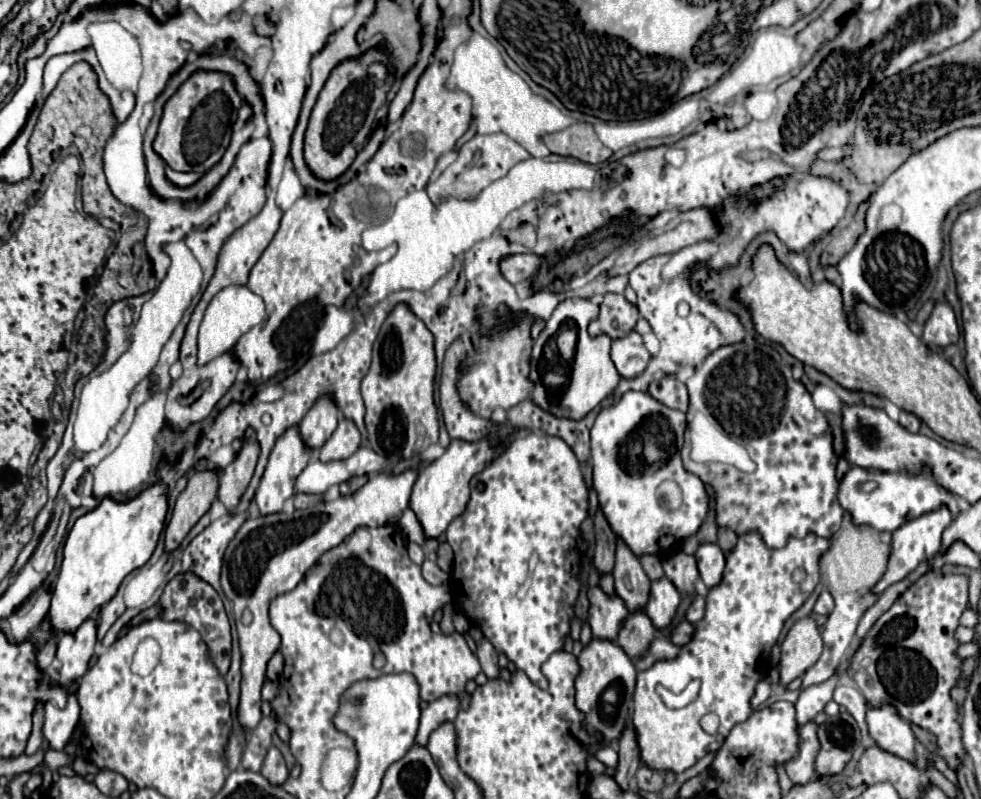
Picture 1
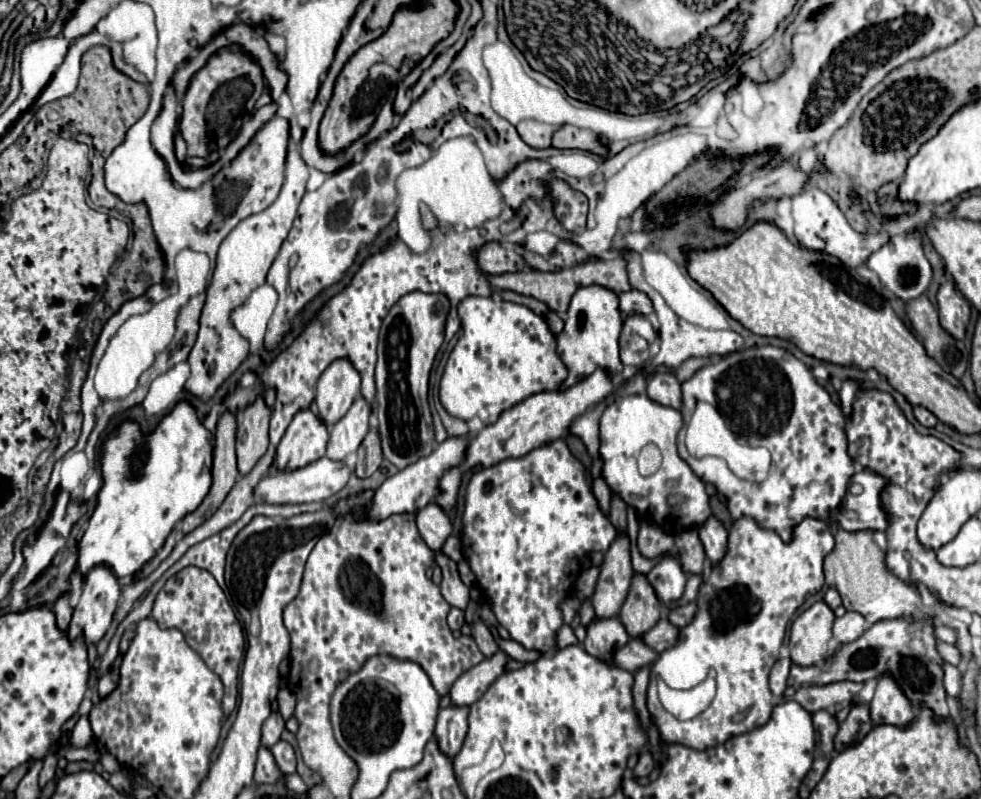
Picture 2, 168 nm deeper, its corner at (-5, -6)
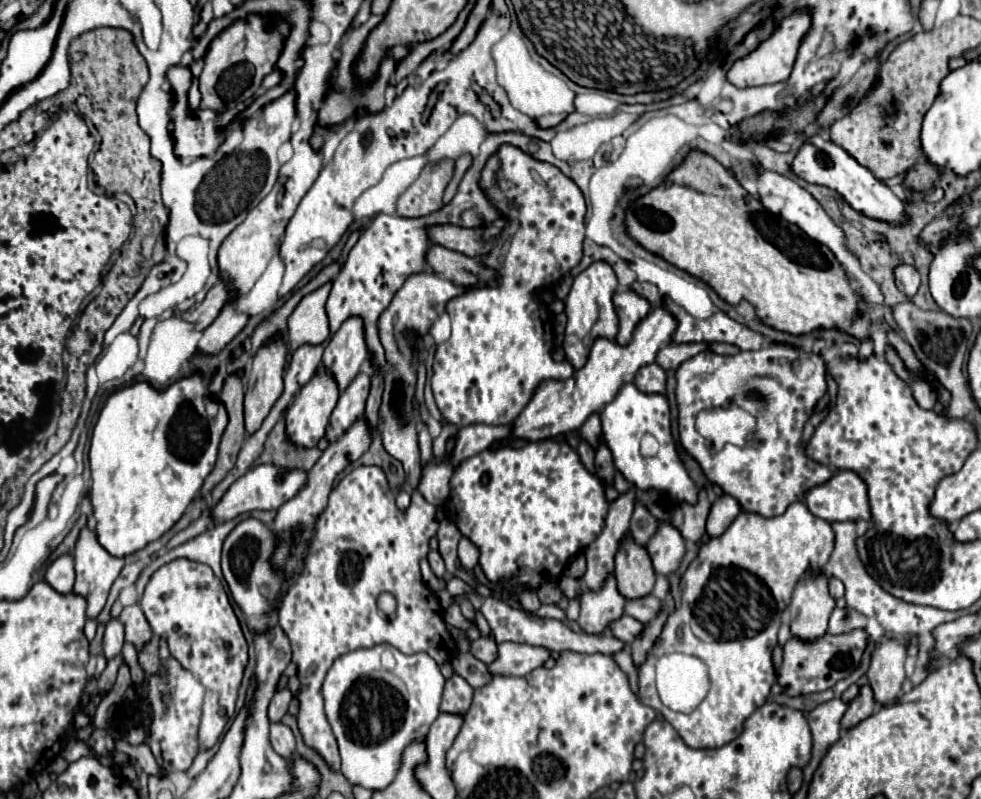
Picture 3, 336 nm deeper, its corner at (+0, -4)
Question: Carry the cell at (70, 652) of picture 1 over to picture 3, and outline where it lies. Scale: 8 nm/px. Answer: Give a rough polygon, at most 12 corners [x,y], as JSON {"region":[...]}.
{"region":[[88,525],[74,547],[74,593],[98,617],[124,557],[110,555]]}

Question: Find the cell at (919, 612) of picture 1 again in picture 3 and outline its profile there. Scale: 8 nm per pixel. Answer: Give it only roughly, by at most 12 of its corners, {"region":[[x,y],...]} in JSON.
{"region":[[868,633],[790,637],[778,683],[790,697],[830,689],[860,665]]}

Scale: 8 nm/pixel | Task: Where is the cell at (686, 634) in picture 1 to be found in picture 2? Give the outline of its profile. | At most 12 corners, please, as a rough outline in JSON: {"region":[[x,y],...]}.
{"region":[[661,619],[641,641],[661,653],[677,643],[679,629]]}

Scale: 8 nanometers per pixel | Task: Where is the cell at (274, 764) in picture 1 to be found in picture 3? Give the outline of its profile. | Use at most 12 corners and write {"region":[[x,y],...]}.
{"region":[[284,723],[270,725],[270,743],[278,755],[294,753],[292,729]]}

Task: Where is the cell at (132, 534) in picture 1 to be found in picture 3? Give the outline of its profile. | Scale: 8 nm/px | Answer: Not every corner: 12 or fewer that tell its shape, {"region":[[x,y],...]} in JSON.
{"region":[[204,373],[114,391],[90,447],[98,541],[162,537],[228,425]]}

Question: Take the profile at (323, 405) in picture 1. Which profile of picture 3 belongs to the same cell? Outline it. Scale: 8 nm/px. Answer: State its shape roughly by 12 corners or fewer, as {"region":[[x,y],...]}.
{"region":[[362,317],[330,337],[322,365],[340,391],[368,355]]}

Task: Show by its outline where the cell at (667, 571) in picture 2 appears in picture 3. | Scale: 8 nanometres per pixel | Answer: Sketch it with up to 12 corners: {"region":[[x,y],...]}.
{"region":[[658,523],[646,549],[656,573],[668,577],[684,557],[684,537]]}

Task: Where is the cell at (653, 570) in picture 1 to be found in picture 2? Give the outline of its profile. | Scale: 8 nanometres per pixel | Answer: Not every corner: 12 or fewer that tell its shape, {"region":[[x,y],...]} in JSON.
{"region":[[641,521],[637,549],[647,559],[671,551],[669,533]]}

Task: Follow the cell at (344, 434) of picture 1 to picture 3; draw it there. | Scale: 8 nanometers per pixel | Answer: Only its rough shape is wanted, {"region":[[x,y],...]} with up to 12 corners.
{"region":[[358,373],[340,395],[326,429],[340,437],[364,413],[370,377]]}

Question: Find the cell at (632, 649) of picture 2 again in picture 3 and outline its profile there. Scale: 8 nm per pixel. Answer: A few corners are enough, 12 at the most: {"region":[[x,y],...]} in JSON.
{"region":[[486,597],[496,643],[544,645],[554,653],[624,649],[610,633],[578,635],[558,619],[536,617]]}

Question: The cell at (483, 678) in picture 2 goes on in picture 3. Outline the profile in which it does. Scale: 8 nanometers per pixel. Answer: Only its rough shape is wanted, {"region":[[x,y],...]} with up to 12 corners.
{"region":[[504,641],[492,675],[524,677],[550,659],[550,649]]}

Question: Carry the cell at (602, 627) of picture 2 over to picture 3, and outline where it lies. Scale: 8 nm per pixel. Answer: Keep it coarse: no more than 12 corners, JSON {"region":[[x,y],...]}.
{"region":[[608,575],[580,597],[578,625],[600,635],[624,615],[624,597]]}

